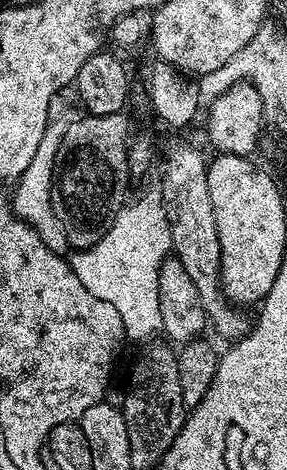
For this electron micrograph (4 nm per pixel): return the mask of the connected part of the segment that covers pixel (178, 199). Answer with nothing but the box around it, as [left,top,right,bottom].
[160,145,252,339]

